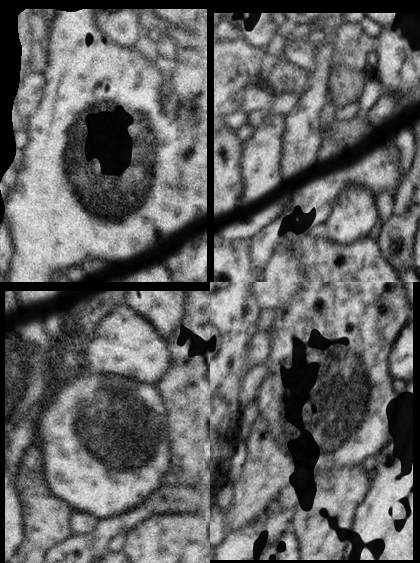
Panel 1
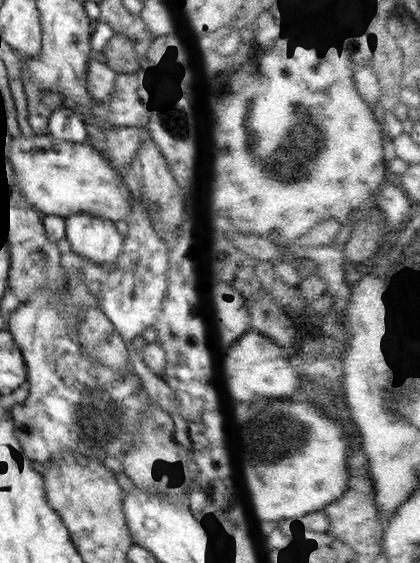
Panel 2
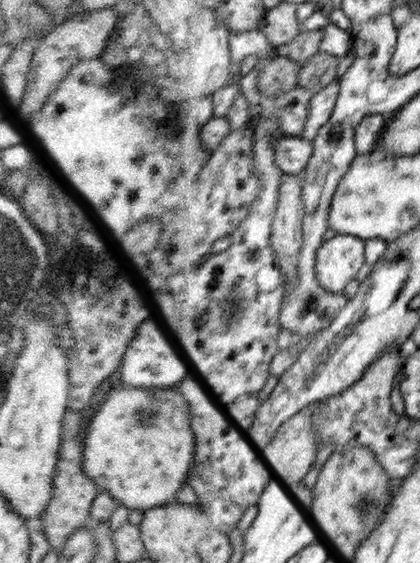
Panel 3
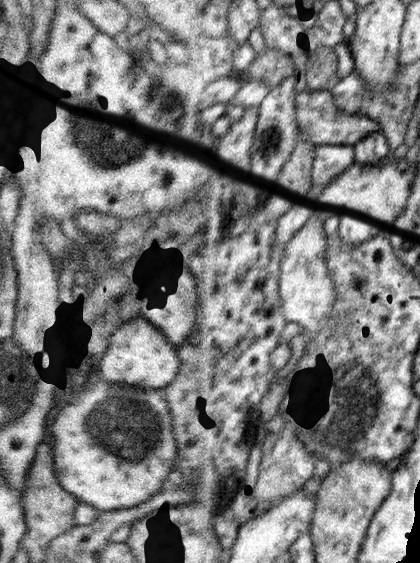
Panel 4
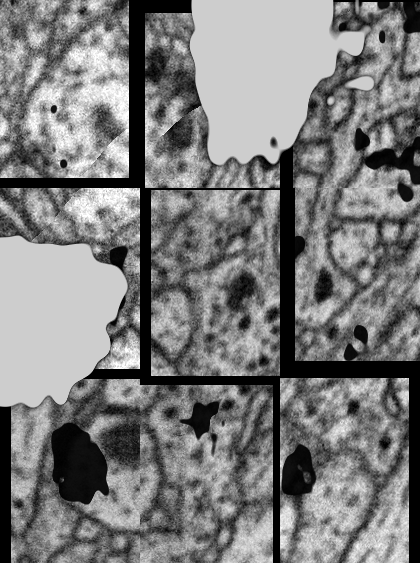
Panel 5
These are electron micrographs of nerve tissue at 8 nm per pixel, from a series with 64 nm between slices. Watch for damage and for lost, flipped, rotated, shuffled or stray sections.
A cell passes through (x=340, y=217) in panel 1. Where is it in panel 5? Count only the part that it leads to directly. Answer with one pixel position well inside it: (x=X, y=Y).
(x=350, y=243)

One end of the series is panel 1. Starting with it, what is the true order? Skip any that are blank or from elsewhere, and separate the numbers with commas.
1, 4, 2, 5, 3

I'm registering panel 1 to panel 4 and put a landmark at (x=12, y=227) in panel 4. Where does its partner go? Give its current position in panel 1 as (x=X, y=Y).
(x=13, y=266)

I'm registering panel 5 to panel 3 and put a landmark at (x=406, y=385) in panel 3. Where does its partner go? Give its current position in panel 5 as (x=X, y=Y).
(x=399, y=383)

